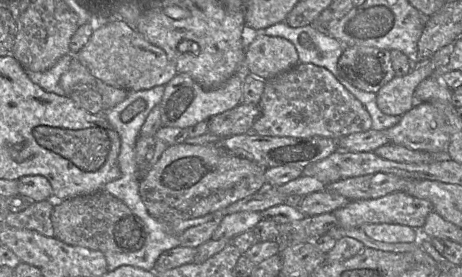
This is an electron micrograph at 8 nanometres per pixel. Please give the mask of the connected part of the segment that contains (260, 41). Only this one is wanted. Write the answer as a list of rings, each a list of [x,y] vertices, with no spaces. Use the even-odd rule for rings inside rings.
[[[256,35],[245,51],[249,74],[265,81],[298,65],[295,46],[283,37]]]

